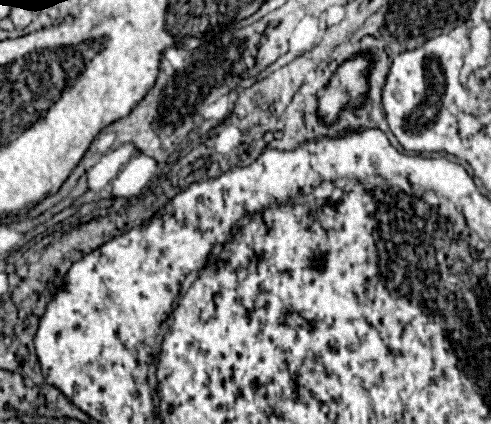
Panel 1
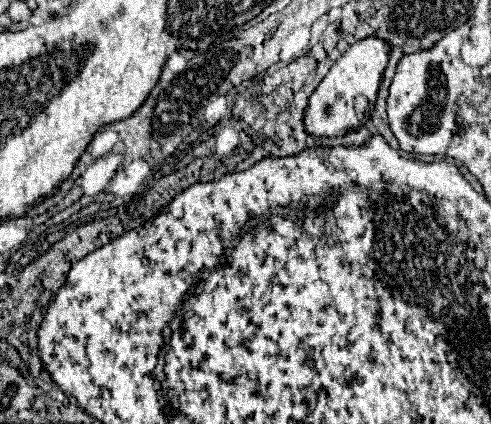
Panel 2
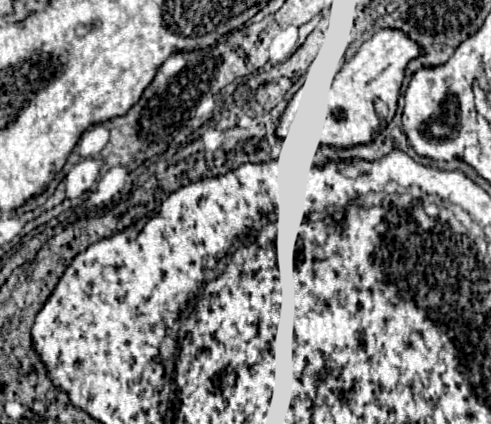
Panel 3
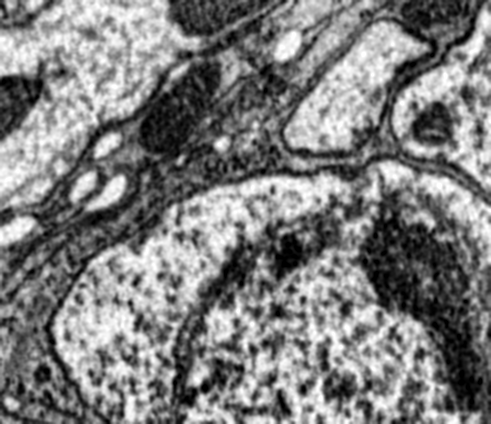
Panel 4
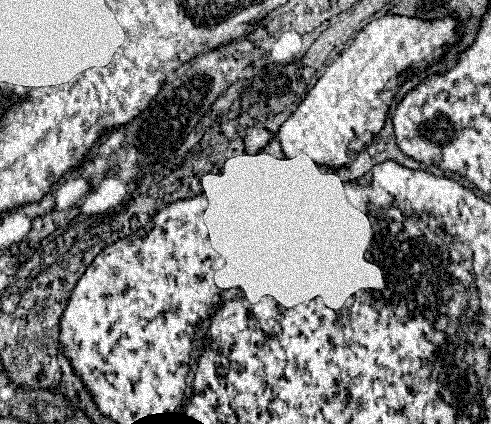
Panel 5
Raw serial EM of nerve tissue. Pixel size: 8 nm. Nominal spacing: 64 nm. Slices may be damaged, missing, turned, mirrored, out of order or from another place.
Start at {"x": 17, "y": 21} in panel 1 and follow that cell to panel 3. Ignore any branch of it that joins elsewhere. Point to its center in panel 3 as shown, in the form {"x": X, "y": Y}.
{"x": 3, "y": 2}

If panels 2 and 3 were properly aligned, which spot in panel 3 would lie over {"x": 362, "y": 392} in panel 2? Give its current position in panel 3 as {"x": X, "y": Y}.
{"x": 369, "y": 393}

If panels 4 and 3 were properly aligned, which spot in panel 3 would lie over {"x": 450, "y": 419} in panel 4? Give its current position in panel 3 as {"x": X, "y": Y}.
{"x": 454, "y": 420}

